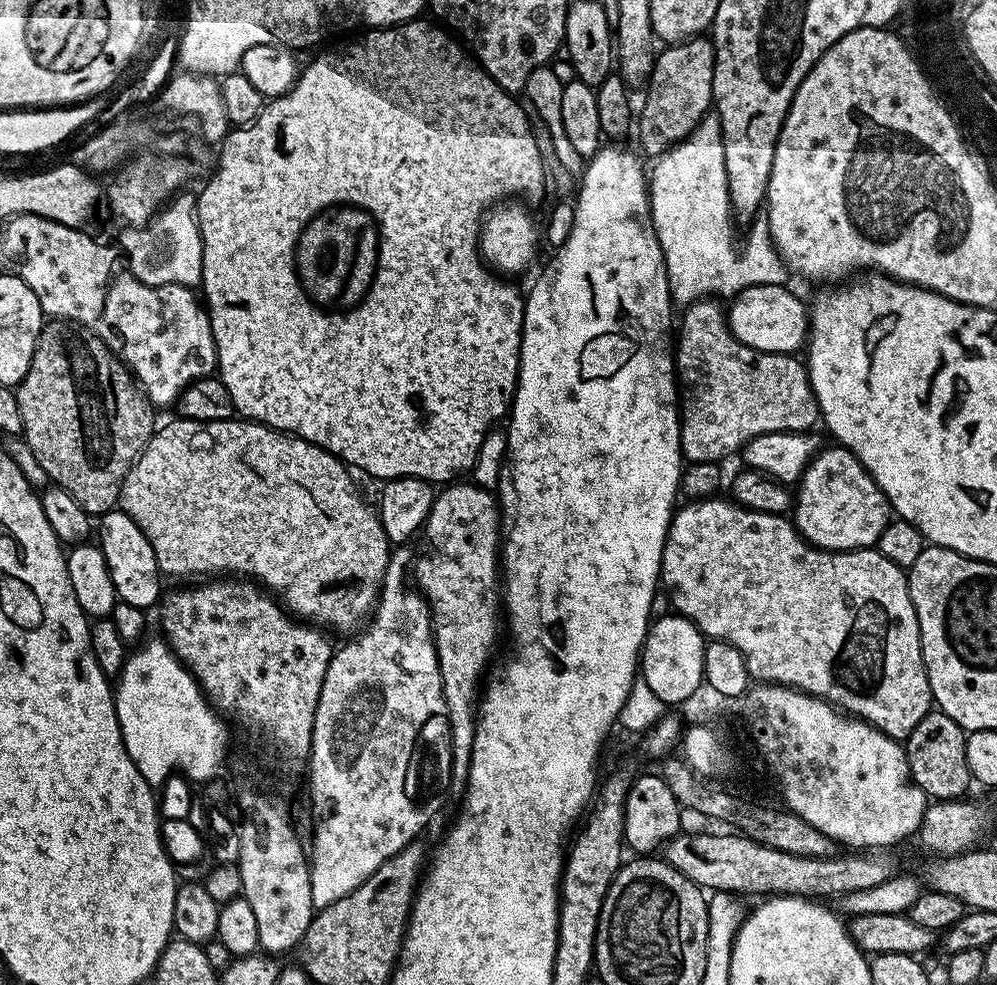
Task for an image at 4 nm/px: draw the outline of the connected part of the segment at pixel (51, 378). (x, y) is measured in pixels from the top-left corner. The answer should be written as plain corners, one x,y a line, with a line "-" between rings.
52,318
41,328
30,366
23,378
20,379
19,384
15,385
14,391
18,410
22,414
22,426
24,427
22,439
29,444
34,458
38,460
39,465
48,475
49,481
57,488
65,488
93,517
99,518
105,512
113,511
119,505
120,491
124,485
126,474
136,465
136,460
144,451
149,438
152,437
152,433
157,427
156,420
152,417
154,406
144,395
144,389
137,383
135,376
129,372
128,365
104,344
102,338
96,336
86,326
75,324
72,320

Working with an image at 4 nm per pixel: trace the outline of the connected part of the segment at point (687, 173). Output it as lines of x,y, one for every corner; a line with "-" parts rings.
707,114
701,118
696,128
679,144
673,144
667,152
659,155
656,164
650,168
650,203
652,205
652,225
666,262
668,289
677,305
687,306
705,298
735,297
736,293
752,284
789,283
790,269
772,244
771,236
752,236
744,248
744,257
736,260
736,236
732,233
734,213
728,197
728,175
724,157
724,135
720,117

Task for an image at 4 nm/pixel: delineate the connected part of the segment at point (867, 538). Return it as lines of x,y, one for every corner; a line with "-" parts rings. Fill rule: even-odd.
831,447
817,452
799,478
794,492
795,526
808,543
827,552
871,548
893,519
893,510
856,455
848,448

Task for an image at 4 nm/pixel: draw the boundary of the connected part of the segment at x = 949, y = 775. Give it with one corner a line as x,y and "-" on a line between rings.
930,710
914,726
906,741
908,765
912,781
924,792
925,797
937,800
959,800
974,781
970,766
966,766
966,733
944,712

